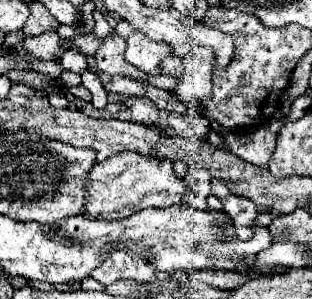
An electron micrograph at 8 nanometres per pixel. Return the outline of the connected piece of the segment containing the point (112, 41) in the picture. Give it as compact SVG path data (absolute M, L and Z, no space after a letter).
M110 34L110 36L106 36L104 40L102 40L102 46L96 50L96 54L94 54L94 58L96 58L96 66L98 66L98 70L102 70L102 72L106 72L106 74L128 74L128 76L134 76L134 78L138 78L138 80L146 80L148 76L142 72L142 70L138 70L138 68L134 68L132 64L128 64L126 60L124 60L124 50L126 50L126 42L124 42L124 38L120 38L118 34Z

